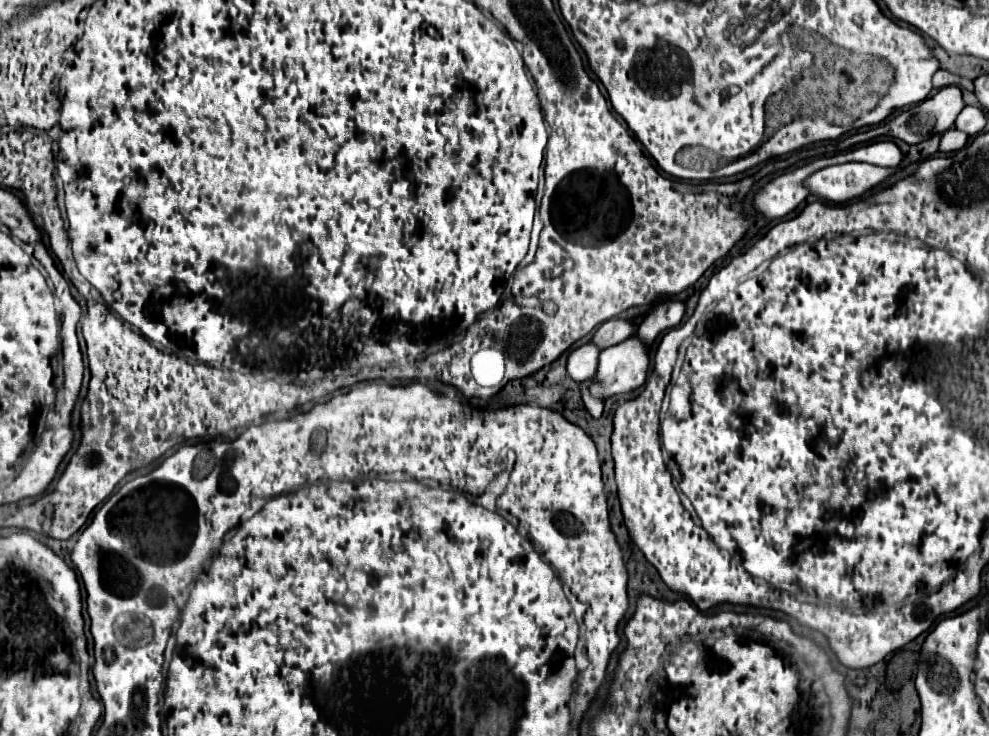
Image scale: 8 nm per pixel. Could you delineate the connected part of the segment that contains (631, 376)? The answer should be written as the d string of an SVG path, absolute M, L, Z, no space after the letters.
M631 336L617 346L601 350L599 366L593 376L593 384L589 386L589 392L599 400L627 394L643 386L647 378L647 368L647 348L639 344L637 336Z

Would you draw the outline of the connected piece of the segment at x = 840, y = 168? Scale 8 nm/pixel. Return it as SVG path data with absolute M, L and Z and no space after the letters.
M847 162L837 166L827 166L811 174L803 184L809 194L827 202L847 202L863 196L877 184L881 184L895 170L879 168L863 162Z

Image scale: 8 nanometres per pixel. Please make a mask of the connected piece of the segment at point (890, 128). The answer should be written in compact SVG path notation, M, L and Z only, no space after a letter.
M947 86L947 88L937 90L937 94L929 96L927 100L923 100L923 102L919 102L919 104L903 110L901 114L897 114L895 118L891 118L889 124L885 122L881 126L871 128L867 134L871 138L875 138L875 136L887 136L889 134L891 138L899 138L899 140L903 140L907 144L919 144L919 142L931 138L933 134L941 134L941 132L949 130L953 126L955 118L957 118L957 112L963 110L963 106L965 104L963 104L963 98L961 98L961 90L957 86Z

